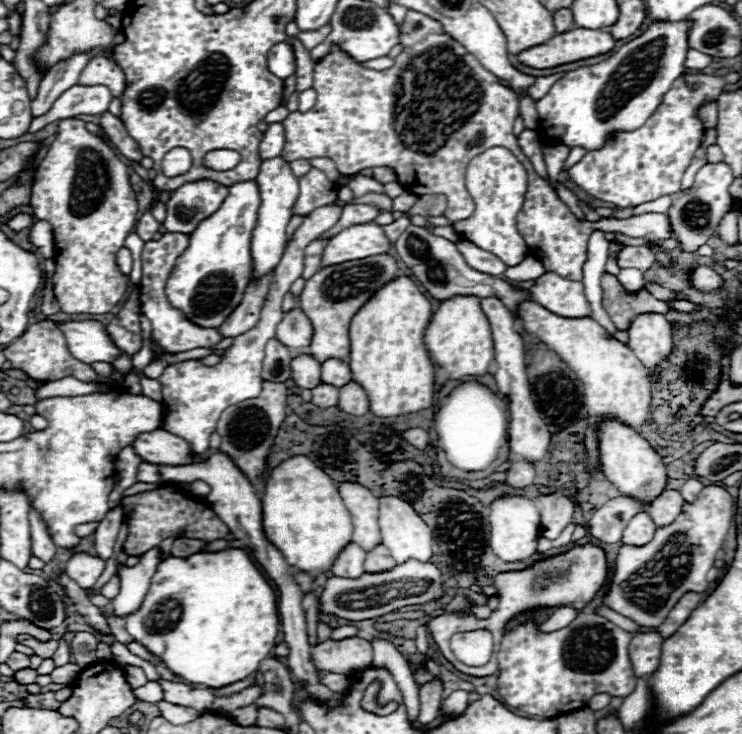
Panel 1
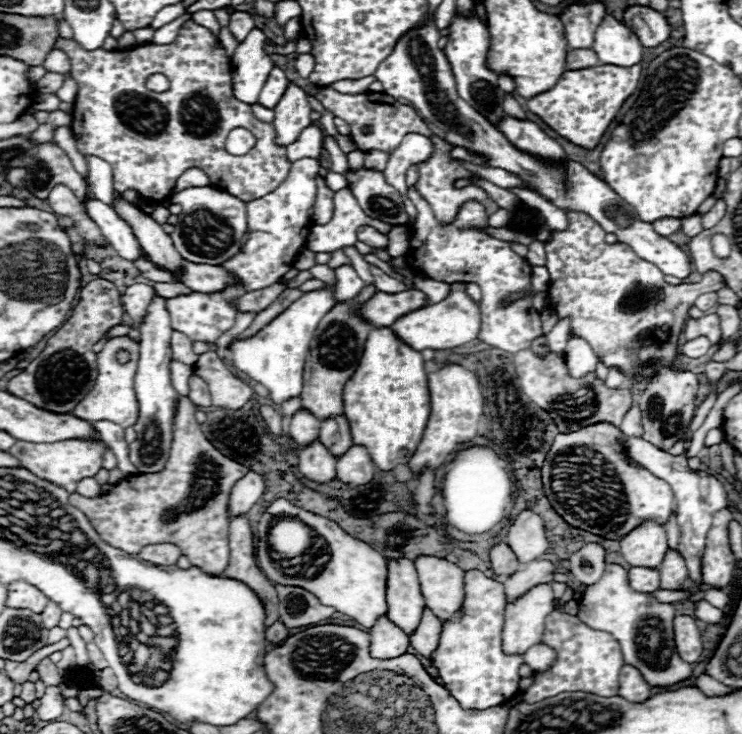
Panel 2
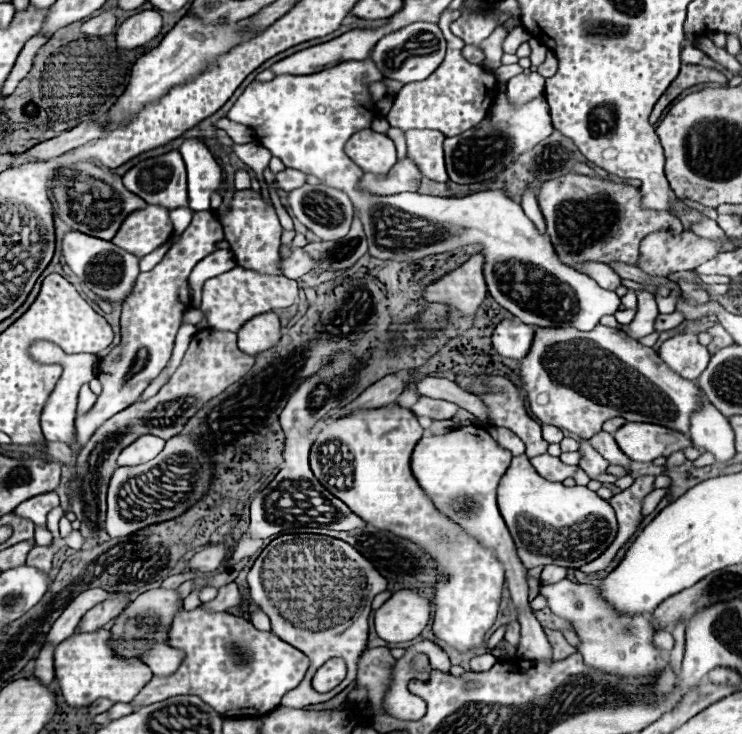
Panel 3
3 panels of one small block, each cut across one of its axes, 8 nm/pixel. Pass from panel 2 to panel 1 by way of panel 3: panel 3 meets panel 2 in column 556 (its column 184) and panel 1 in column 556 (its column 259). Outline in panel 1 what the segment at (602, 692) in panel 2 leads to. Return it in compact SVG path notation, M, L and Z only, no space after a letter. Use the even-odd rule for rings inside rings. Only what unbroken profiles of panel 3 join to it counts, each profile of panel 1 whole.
M580 612L566 628L554 632L540 632L538 622L528 618L506 632L500 644L498 692L502 702L534 716L554 718L584 708L592 696L602 692L624 698L636 686L628 656L630 640L630 632L592 612Z

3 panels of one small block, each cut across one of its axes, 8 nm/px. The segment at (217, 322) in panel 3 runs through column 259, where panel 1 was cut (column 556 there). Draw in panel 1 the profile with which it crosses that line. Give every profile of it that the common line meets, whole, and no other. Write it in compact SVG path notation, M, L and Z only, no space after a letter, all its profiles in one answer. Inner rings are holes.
M544 272L544 276L536 278L530 288L530 296L552 314L560 314L564 318L590 318L592 312L584 296L584 284L558 278L558 274Z

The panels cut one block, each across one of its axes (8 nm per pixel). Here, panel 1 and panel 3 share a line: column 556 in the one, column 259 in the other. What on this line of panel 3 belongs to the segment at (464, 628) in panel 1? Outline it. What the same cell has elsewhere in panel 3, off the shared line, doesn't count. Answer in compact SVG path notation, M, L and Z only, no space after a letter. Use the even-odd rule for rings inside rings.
M282 534L262 550L248 572L250 598L268 614L276 636L310 656L310 668L304 680L282 698L282 706L304 708L308 704L326 702L354 682L358 658L368 642L370 602L376 594L384 592L386 586L388 580L374 568L374 564L370 564L368 558L348 542L332 536ZM334 656L346 660L348 674L334 690L320 694L310 686L310 680L314 672Z

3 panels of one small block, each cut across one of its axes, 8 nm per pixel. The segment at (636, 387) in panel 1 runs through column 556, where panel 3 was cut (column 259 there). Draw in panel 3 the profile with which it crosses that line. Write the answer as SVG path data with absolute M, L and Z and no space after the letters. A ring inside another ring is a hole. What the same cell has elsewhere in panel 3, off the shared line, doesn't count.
M274 312L268 314L260 314L252 320L248 320L240 332L238 332L238 348L244 354L256 356L272 346L276 346L280 342L280 320Z

